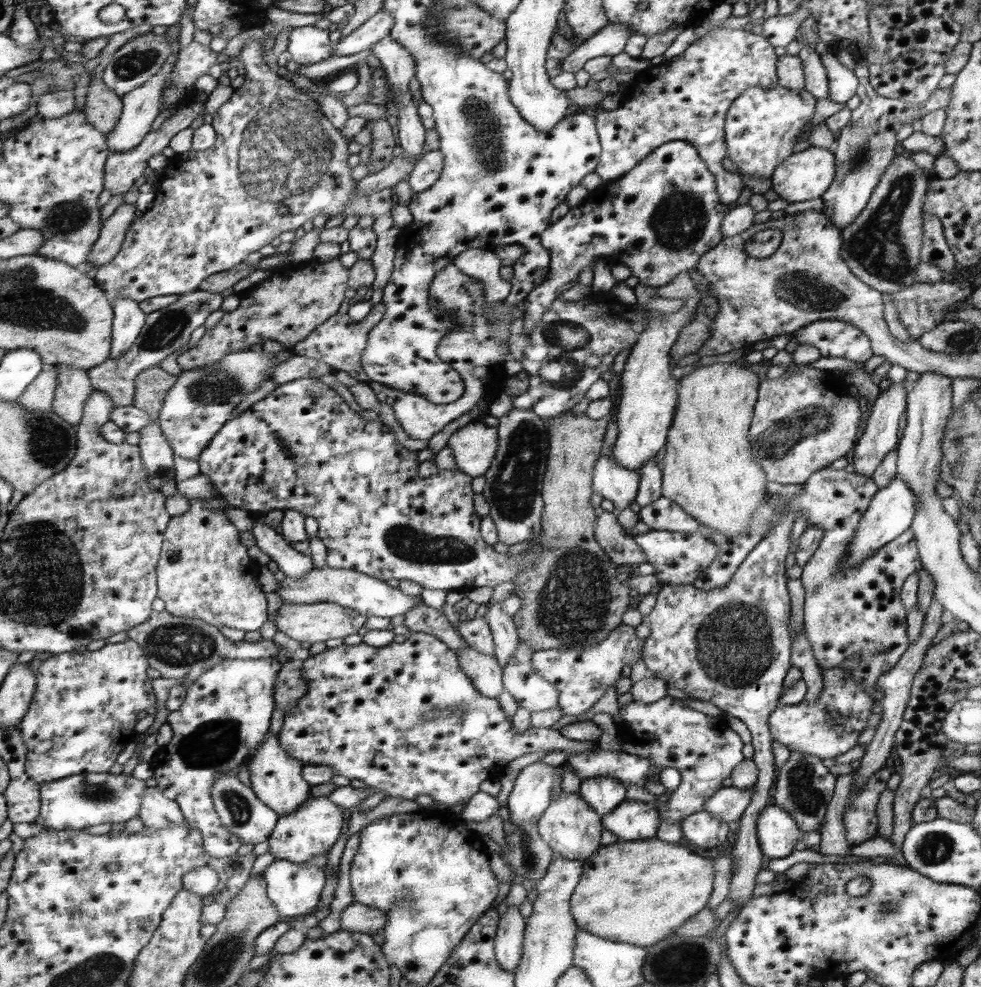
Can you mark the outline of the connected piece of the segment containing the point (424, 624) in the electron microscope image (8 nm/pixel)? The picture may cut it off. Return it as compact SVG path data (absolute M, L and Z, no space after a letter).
M417 602L413 611L404 614L404 626L410 632L424 632L440 639L455 653L468 649L467 642L440 610Z

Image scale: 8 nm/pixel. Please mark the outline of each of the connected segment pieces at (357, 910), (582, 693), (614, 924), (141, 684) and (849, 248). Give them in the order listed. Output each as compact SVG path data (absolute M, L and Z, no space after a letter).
M354 902L340 915L341 929L368 935L381 934L387 926L386 912Z
M622 623L610 632L608 638L580 652L562 649L535 651L533 667L558 689L561 711L578 716L585 714L609 688L615 686L622 677L624 666L632 666L641 658L644 641L636 636L636 627Z
M650 838L650 840L638 840L636 842L628 842L619 839L616 844L610 844L610 846L601 846L596 850L596 854L590 856L586 860L586 864L583 864L582 878L577 884L577 887L572 894L570 900L570 911L574 922L578 928L593 934L594 936L601 936L606 940L612 940L614 942L626 943L638 945L640 947L650 947L661 940L664 940L668 936L674 934L674 930L678 928L683 922L698 915L698 912L705 910L708 906L708 900L713 892L714 885L714 866L709 858L702 858L698 854L694 854L688 848L684 846L674 845L666 843L664 840L656 838Z
M128 639L120 643L106 643L104 647L90 651L88 649L79 649L72 652L65 652L59 655L52 655L48 659L44 660L37 670L37 692L33 696L32 706L26 711L24 718L19 724L19 728L22 731L23 739L27 744L27 772L30 777L33 777L39 785L43 782L50 782L51 780L63 779L66 777L74 777L82 773L105 773L110 770L110 766L116 762L116 756L124 750L124 746L128 746L130 742L136 741L136 732L134 732L134 726L136 726L136 720L138 720L138 712L142 712L144 708L148 706L155 706L156 698L154 698L154 692L152 692L152 684L150 684L150 678L148 678L148 660L145 649L138 641Z
M900 150L898 155L888 165L876 188L874 188L864 210L856 216L852 224L841 230L843 240L841 257L862 282L869 284L878 292L890 294L900 292L917 282L915 279L915 268L921 261L924 232L922 203L929 179L930 177L925 175L925 170L921 169L909 157L907 152Z

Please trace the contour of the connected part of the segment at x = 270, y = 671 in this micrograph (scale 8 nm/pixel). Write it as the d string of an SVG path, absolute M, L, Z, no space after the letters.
M276 658L262 660L230 660L217 664L201 674L186 689L184 702L179 710L170 711L167 723L173 730L171 744L159 746L153 760L156 788L170 800L179 804L185 821L190 828L202 833L206 854L211 858L235 856L243 845L240 838L229 832L222 824L220 814L213 803L212 786L222 775L236 775L241 768L247 768L258 745L263 743L270 728L270 716L274 710L275 683L281 664Z

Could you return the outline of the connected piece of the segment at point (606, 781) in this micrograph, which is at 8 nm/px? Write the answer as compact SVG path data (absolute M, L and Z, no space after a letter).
M594 777L580 783L579 793L600 815L606 814L626 799L627 786L614 777Z

